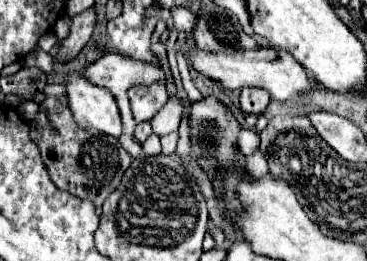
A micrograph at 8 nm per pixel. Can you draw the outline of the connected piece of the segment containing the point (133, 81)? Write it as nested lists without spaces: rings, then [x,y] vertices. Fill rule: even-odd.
[[[105,54],[103,58],[99,58],[95,64],[91,64],[89,72],[87,72],[87,78],[97,84],[97,86],[103,86],[107,88],[109,92],[115,96],[117,100],[117,108],[119,108],[119,114],[121,114],[121,122],[123,122],[123,138],[119,138],[119,142],[123,144],[123,148],[133,156],[133,158],[139,158],[139,156],[145,156],[143,154],[143,148],[141,144],[135,144],[133,140],[133,130],[135,130],[135,120],[131,116],[131,108],[129,108],[129,100],[127,100],[127,90],[131,86],[137,86],[137,84],[155,84],[155,82],[161,82],[161,84],[169,84],[167,82],[167,76],[163,72],[161,66],[155,66],[155,64],[149,64],[149,62],[143,62],[143,60],[133,60],[133,58],[127,58],[127,56],[119,56],[119,54]]]

